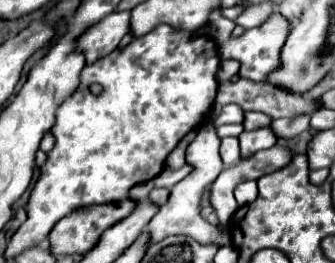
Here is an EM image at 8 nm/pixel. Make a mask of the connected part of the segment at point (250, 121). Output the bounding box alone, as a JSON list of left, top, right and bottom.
[242,113,270,129]

